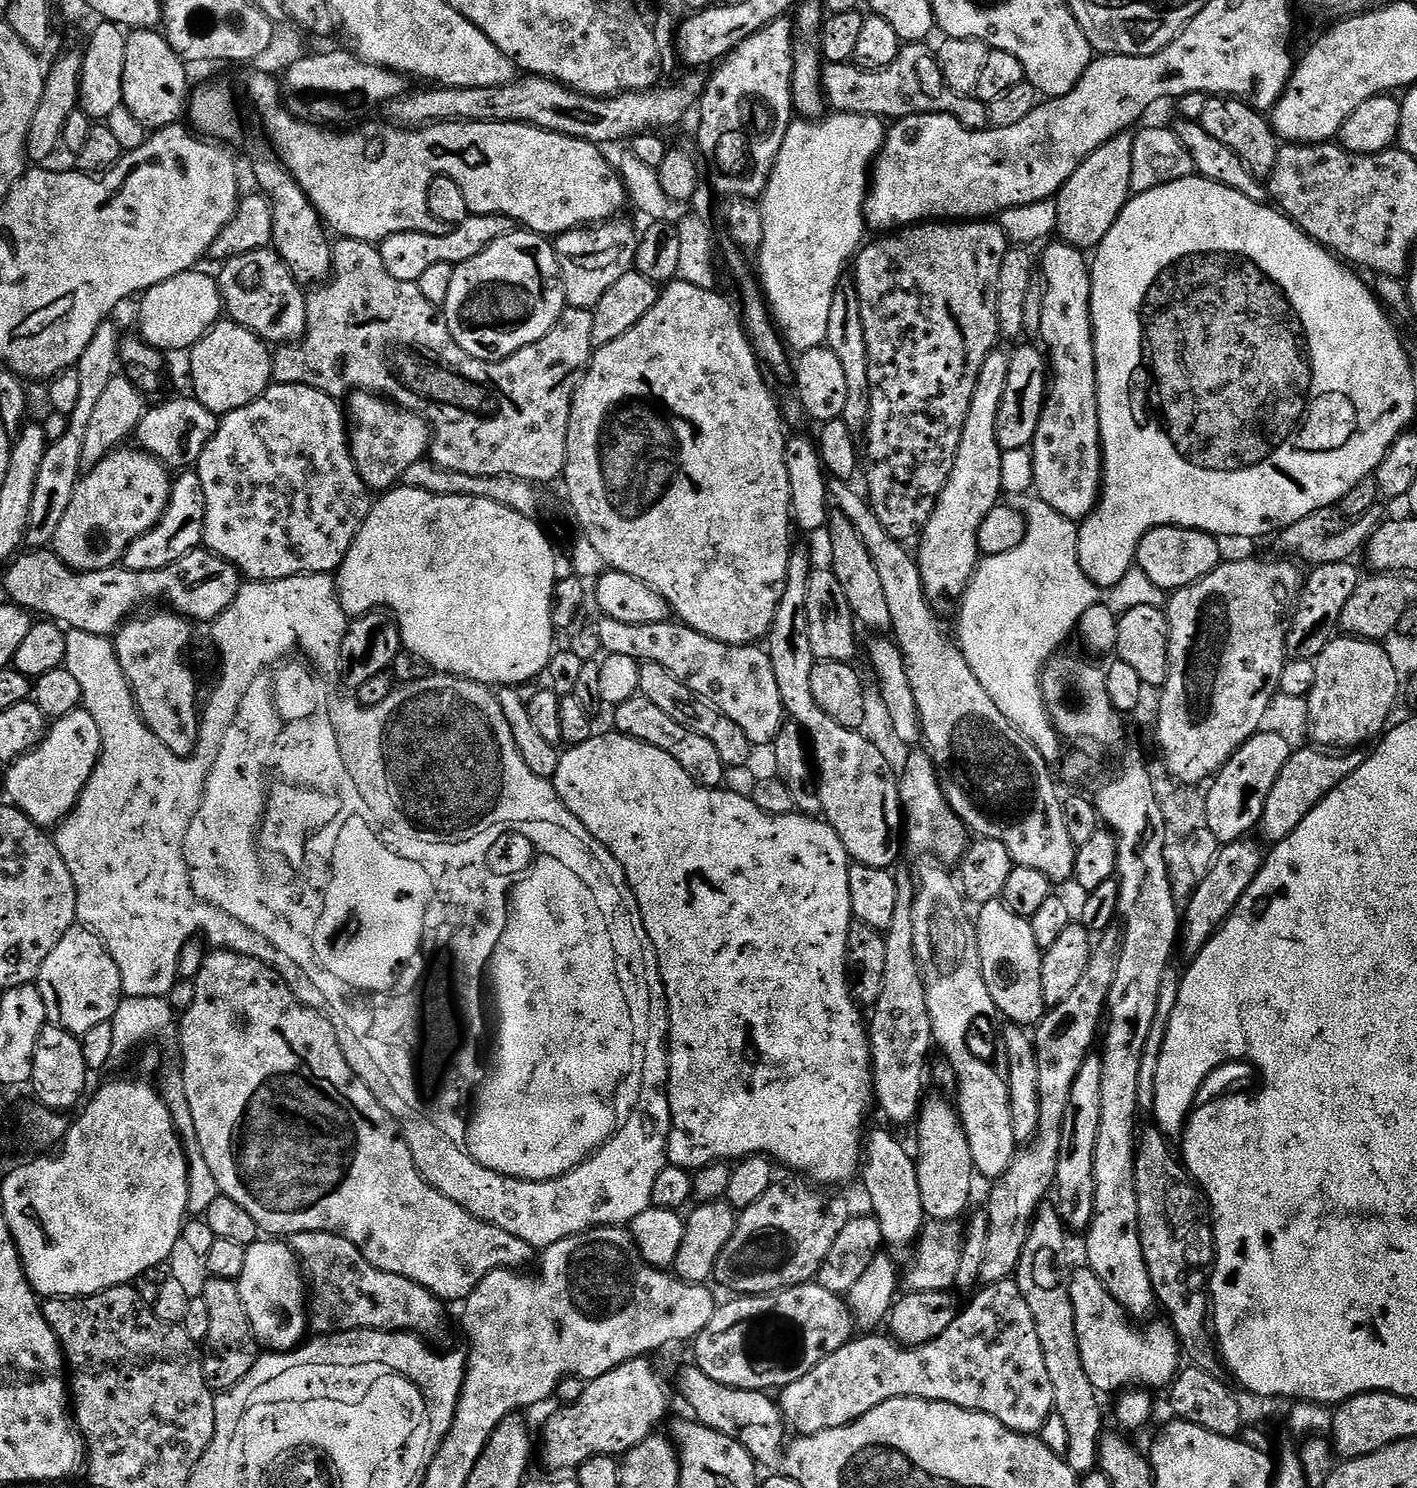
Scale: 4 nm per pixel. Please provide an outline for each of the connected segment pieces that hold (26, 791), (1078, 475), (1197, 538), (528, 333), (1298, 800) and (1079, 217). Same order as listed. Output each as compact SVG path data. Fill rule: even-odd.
M83 710L66 714L49 727L44 741L33 752L21 756L7 769L7 799L37 828L48 830L51 824L59 825L71 816L99 761L100 731L94 718Z
M1050 368L1044 406L1030 437L1033 489L1046 506L1054 506L1058 514L1073 522L1083 521L1092 513L1102 490L1102 460L1094 451L1099 435L1096 368Z
M1162 526L1146 533L1136 547L1136 564L1144 576L1156 588L1165 588L1168 594L1176 592L1206 578L1222 562L1221 541L1208 532L1193 528Z
M513 230L483 248L476 256L453 267L450 294L446 294L442 315L460 349L469 358L489 365L509 360L518 350L546 338L546 334L550 334L550 330L559 322L565 307L560 261L556 258L553 241L538 232Z
M1307 747L1301 752L1300 749L1293 751L1266 798L1264 813L1258 825L1258 833L1260 832L1261 836L1259 839L1265 845L1268 843L1268 846L1275 846L1283 842L1302 823L1306 814L1310 814L1321 804L1342 781L1350 778L1354 770L1362 767L1366 759L1365 753L1360 753L1360 750L1344 750L1333 754L1328 750Z
M1121 134L1110 138L1098 150L1084 159L1074 170L1074 174L1060 187L1056 201L1056 232L1059 239L1065 244L1072 244L1081 250L1095 250L1106 238L1110 226L1118 218L1118 214L1130 199L1130 166L1132 165L1132 141L1133 137L1128 134Z

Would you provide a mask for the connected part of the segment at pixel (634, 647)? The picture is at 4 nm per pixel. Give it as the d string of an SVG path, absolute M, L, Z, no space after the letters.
M608 617L600 618L596 624L596 636L605 648L603 651L609 656L626 654L626 658L634 658L641 664L657 664L662 666L662 670L670 670L670 674L674 674L674 678L678 678L678 682L682 682L682 686L686 686L686 690L690 690L690 694L694 694L700 704L706 705L710 711L717 712L722 718L730 718L734 726L740 726L742 734L746 734L753 746L775 745L780 731L784 729L786 713L782 694L778 694L778 682L774 682L774 666L763 647L722 644L698 634L685 624L668 620L657 624L630 626L624 622L614 622Z

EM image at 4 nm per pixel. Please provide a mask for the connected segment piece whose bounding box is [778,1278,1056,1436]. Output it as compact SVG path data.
M1015 1279L998 1280L989 1283L989 1288L984 1288L972 1301L968 1304L968 1309L961 1311L954 1322L950 1322L950 1326L946 1330L942 1330L942 1334L936 1340L932 1340L928 1344L923 1344L920 1348L905 1348L897 1346L887 1335L876 1336L880 1334L864 1334L861 1338L854 1338L846 1346L842 1346L842 1350L838 1350L834 1354L830 1354L821 1364L814 1366L814 1370L810 1370L810 1374L806 1374L802 1378L798 1378L798 1382L790 1382L790 1386L786 1386L778 1396L780 1412L784 1415L785 1425L789 1429L792 1428L796 1434L800 1436L813 1436L819 1432L826 1430L834 1430L841 1428L847 1424L852 1424L855 1420L860 1420L870 1410L874 1410L878 1406L882 1406L882 1402L890 1402L894 1398L918 1398L919 1400L937 1400L943 1404L953 1404L959 1408L965 1408L968 1412L981 1412L988 1414L990 1418L996 1418L998 1422L1002 1422L1002 1426L1006 1426L1011 1432L1021 1434L1040 1434L1044 1431L1045 1424L1053 1419L1056 1403L1054 1402L1054 1386L1050 1382L1050 1374L1046 1374L1046 1358L1042 1354L1042 1346L1038 1342L1038 1334L1036 1333L1036 1323L1030 1314L1030 1306L1026 1306L1026 1298L1022 1298L1020 1287L1017 1286Z

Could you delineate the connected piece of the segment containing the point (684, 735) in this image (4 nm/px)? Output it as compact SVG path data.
M638 694L632 700L615 705L614 712L616 712L615 731L670 754L670 758L674 758L674 762L678 762L678 766L682 766L682 770L686 770L686 774L690 774L690 778L701 788L720 788L725 783L724 763L718 758L718 750L714 750L710 741L702 738L702 734L694 734L678 726L674 718L658 710L658 706L654 706L654 702L650 702L645 696Z

